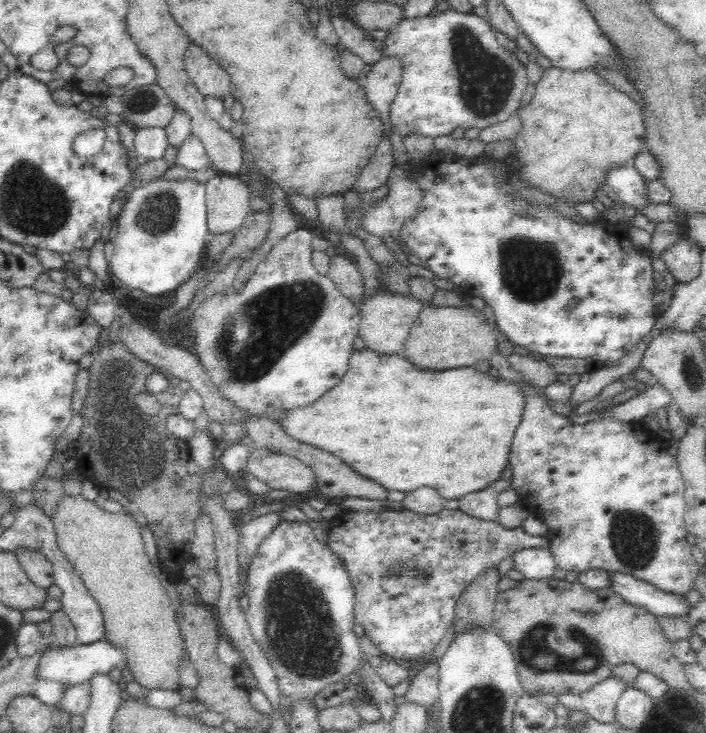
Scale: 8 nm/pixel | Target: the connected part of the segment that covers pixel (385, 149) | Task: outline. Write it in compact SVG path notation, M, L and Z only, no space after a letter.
M388 133L376 150L376 153L370 158L368 165L358 174L358 178L353 185L352 191L364 193L374 191L387 183L388 174L395 166L392 146L388 138Z

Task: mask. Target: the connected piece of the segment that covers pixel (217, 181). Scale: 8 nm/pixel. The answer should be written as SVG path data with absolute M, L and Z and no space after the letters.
M217 173L206 182L207 223L212 235L236 230L250 212L251 192L242 175Z

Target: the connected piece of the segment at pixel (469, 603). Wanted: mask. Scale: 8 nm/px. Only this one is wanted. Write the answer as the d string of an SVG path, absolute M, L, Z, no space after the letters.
M490 566L465 586L455 607L453 627L455 636L469 624L480 624L490 630L498 598L500 574L496 566Z

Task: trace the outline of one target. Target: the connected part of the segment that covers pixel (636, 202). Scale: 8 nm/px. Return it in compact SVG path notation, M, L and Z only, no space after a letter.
M633 161L607 174L609 193L624 205L635 209L654 204L648 197L648 180L635 168Z

